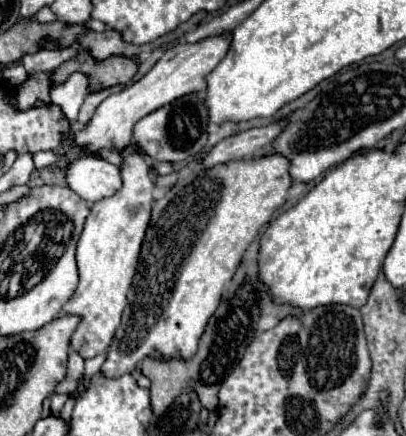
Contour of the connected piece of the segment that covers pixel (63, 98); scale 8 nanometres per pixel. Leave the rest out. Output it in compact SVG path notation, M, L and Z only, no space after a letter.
M73 72L63 84L51 88L51 102L63 108L69 122L77 120L79 108L89 94L89 76L83 72Z

